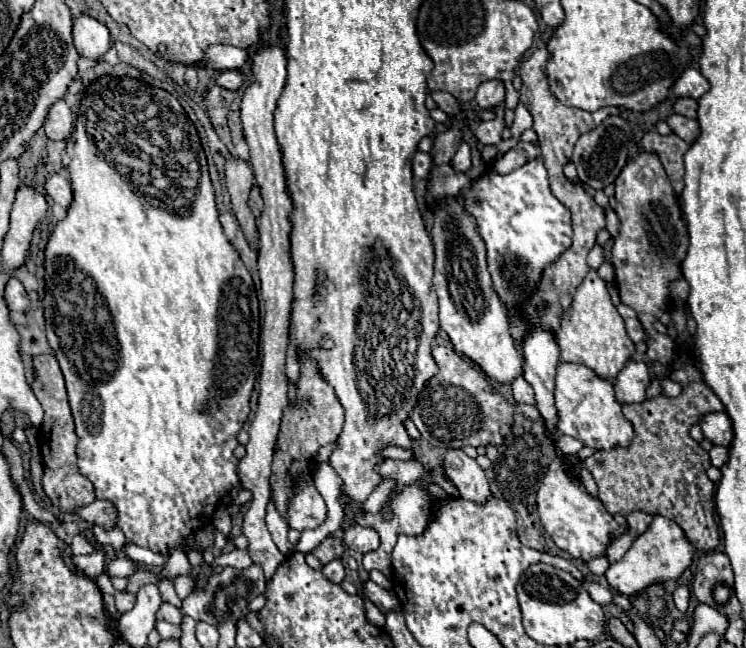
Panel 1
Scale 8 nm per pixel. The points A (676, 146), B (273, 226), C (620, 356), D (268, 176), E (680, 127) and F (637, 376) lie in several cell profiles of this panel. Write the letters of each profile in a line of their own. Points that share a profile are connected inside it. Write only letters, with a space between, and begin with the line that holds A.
A
B D
C
E
F

